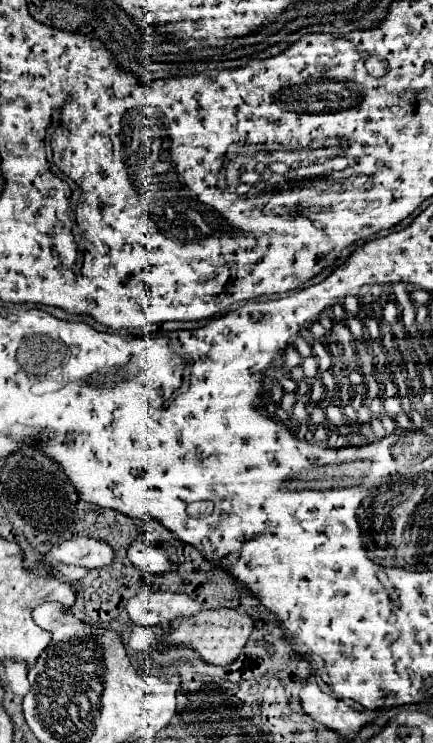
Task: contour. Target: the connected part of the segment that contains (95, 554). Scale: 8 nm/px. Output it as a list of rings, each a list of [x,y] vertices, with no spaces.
[[[74,538],[54,546],[48,558],[58,560],[62,564],[76,564],[84,568],[104,568],[114,562],[114,548],[100,538]]]

